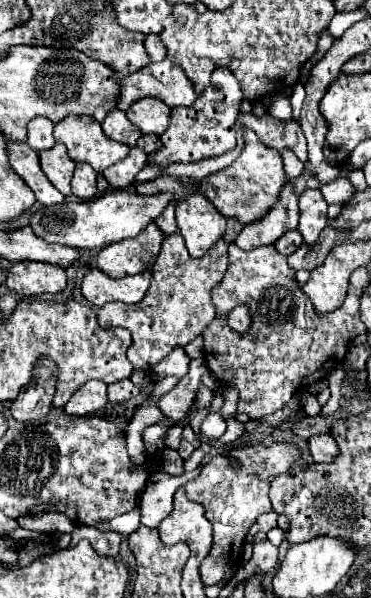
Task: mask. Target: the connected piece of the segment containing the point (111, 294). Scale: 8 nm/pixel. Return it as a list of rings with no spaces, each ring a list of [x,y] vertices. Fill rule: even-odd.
[[[93,269],[83,277],[81,293],[89,303],[97,307],[109,301],[121,301],[121,303],[133,305],[145,297],[149,281],[151,281],[149,275],[151,271],[123,277],[123,279],[109,279],[109,275],[105,275],[103,271]]]

